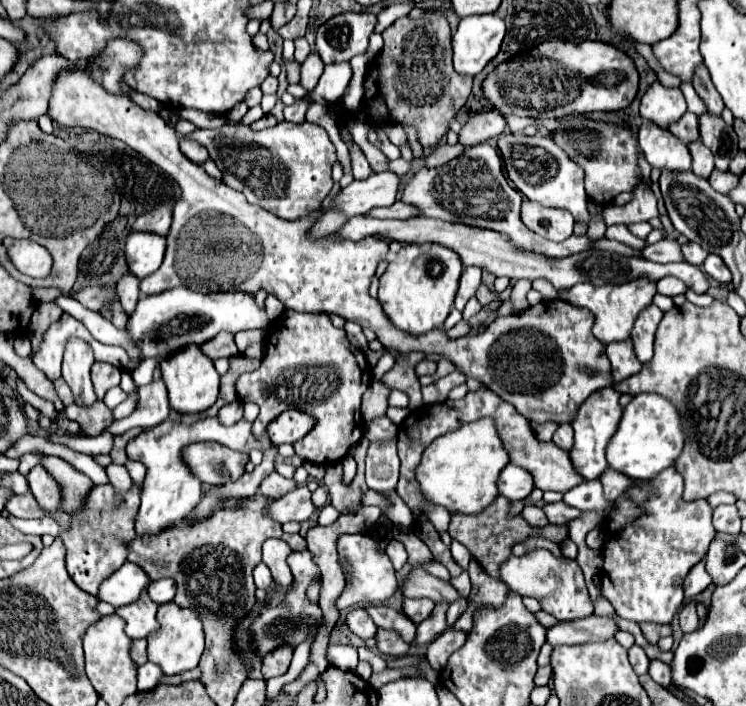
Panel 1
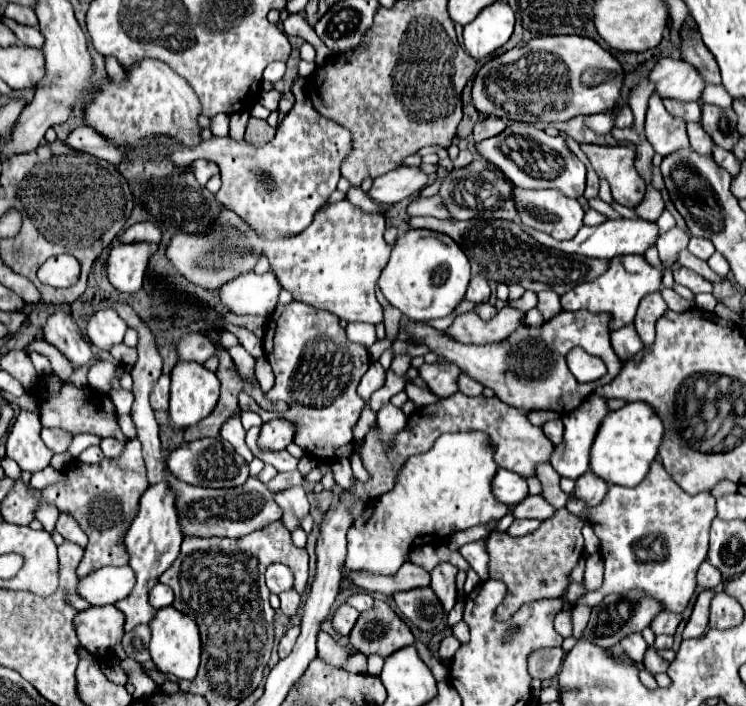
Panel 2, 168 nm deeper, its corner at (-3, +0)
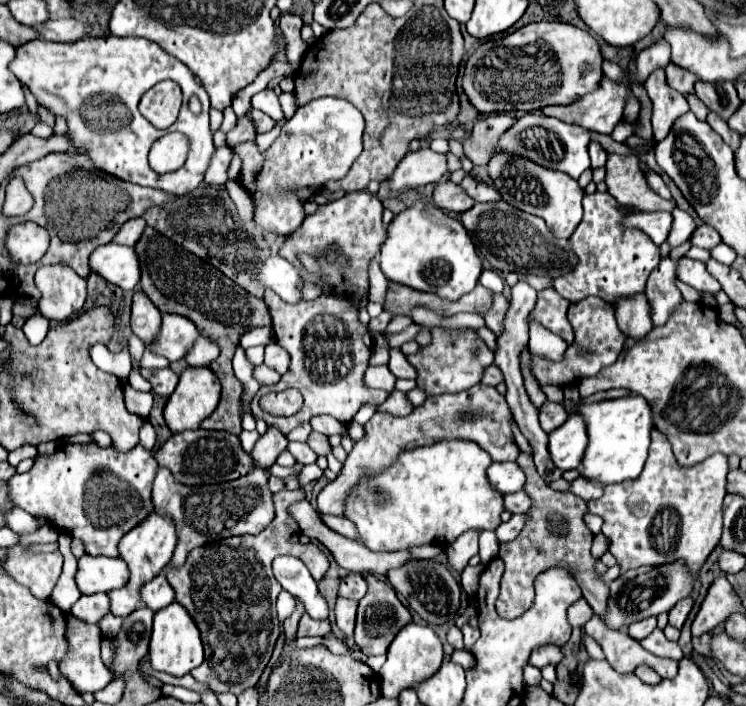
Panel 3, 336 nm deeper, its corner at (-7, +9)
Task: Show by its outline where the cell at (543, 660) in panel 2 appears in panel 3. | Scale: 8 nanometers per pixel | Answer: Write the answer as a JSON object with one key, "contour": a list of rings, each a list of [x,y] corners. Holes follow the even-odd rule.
{"contour":[[[546,644],[546,646],[540,646],[540,648],[534,648],[532,654],[530,654],[530,664],[536,666],[536,668],[544,668],[548,664],[556,666],[560,660],[564,658],[564,652],[560,646],[556,644]]]}

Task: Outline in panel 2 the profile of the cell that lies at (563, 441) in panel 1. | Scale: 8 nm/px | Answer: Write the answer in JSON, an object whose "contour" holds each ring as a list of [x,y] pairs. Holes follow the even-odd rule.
{"contour":[[[560,419],[546,421],[546,425],[542,425],[542,431],[544,431],[544,435],[546,435],[554,445],[558,445],[558,443],[562,441],[564,427],[562,427],[562,421],[560,421]]]}

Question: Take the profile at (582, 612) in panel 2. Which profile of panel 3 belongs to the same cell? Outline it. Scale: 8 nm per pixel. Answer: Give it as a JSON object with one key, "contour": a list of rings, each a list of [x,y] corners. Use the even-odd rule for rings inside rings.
{"contour":[[[596,614],[584,624],[584,632],[602,646],[606,660],[616,672],[628,674],[628,672],[634,672],[640,664],[648,664],[650,668],[656,668],[656,672],[662,678],[674,678],[678,672],[676,660],[656,658],[654,654],[646,652],[640,646],[640,642],[632,640],[626,632],[606,628],[602,618]]]}

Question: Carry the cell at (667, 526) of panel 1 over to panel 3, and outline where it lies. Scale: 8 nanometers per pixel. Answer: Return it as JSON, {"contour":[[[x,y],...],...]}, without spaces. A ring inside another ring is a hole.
{"contour":[[[654,430],[642,474],[636,480],[604,486],[604,496],[588,502],[588,510],[604,520],[602,534],[610,540],[608,550],[616,556],[620,570],[682,560],[696,578],[722,534],[726,474],[728,462],[724,454],[714,454],[694,468],[678,466],[668,438]]]}

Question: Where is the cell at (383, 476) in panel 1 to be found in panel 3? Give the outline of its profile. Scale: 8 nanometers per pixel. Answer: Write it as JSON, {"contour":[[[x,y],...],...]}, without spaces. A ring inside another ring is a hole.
{"contour":[[[368,366],[364,374],[364,382],[368,388],[380,388],[380,390],[392,392],[396,376],[388,370],[388,366]]]}

